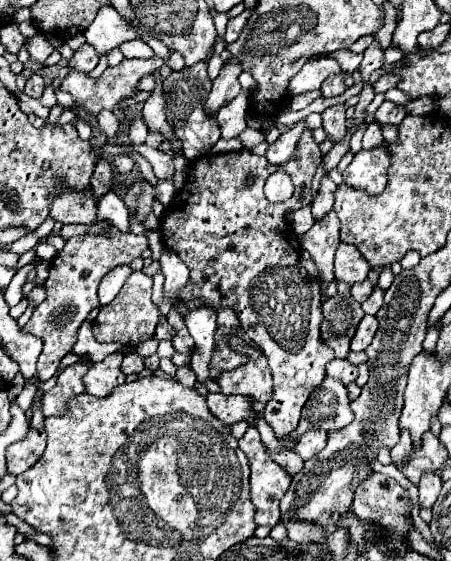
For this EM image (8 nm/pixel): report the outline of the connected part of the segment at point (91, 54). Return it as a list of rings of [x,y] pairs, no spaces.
[[[84,43],[84,45],[74,53],[74,57],[68,61],[68,65],[74,67],[76,71],[88,73],[88,71],[92,71],[92,69],[98,65],[98,51],[96,51],[90,43]]]

